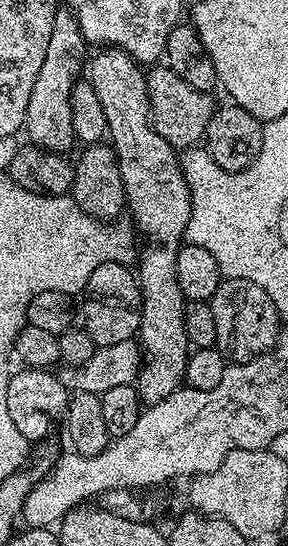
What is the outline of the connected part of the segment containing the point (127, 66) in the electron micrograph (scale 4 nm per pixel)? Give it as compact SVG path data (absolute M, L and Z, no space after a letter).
M112 47L102 48L100 51L88 58L87 61L87 80L91 87L95 87L95 95L99 95L99 103L103 107L103 115L107 115L107 127L109 132L107 134L108 140L111 142L113 149L117 153L117 162L119 163L119 171L123 175L123 183L125 184L125 199L127 202L128 216L133 216L132 220L135 222L136 228L145 232L145 245L143 241L143 252L139 257L139 266L136 270L137 279L141 286L141 332L139 334L139 344L143 354L143 364L137 380L135 382L137 386L137 394L141 396L142 402L152 403L155 401L162 401L167 399L167 395L171 395L177 388L184 382L185 379L185 364L189 358L191 352L191 346L189 343L189 336L187 335L187 327L185 326L185 307L186 300L183 295L183 291L179 291L179 281L175 279L175 259L177 258L177 250L181 248L183 244L183 238L185 235L185 228L187 223L191 219L191 191L187 187L187 179L183 175L181 170L181 157L178 150L173 148L167 139L163 139L163 135L159 135L159 131L155 131L152 120L149 115L149 79L146 70L142 68L138 62L133 60L131 55L127 55L122 49L114 49Z

